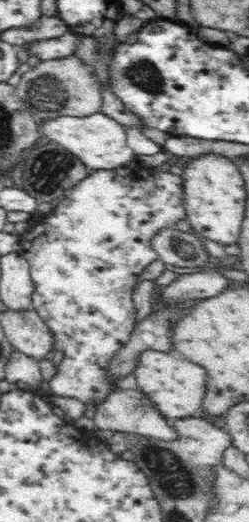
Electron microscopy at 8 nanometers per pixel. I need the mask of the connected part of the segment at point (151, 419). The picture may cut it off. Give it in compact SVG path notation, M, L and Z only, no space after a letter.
M123 390L122 393L111 394L102 407L96 409L94 423L97 429L110 429L124 433L138 433L145 438L155 438L163 441L176 440L177 432L170 420L160 414L153 402L139 391Z

